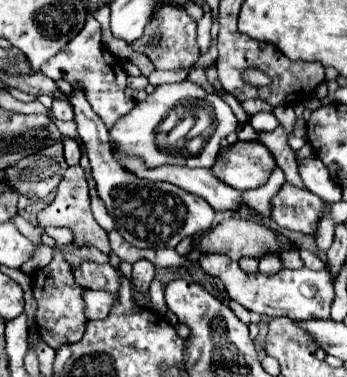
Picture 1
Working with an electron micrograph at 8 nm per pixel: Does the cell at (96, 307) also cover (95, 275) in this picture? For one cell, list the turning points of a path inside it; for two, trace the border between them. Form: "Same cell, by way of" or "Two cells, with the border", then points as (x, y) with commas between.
Two cells, with the border (85, 289), (97, 291), (105, 290), (111, 293), (117, 293)

